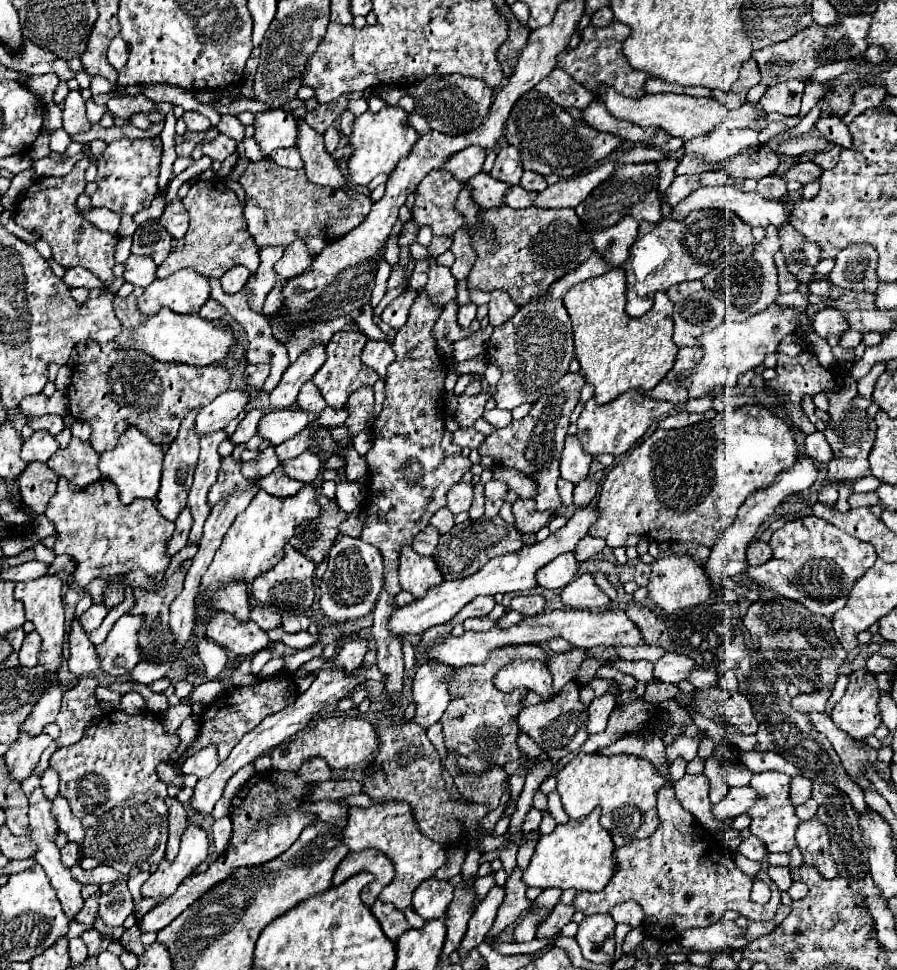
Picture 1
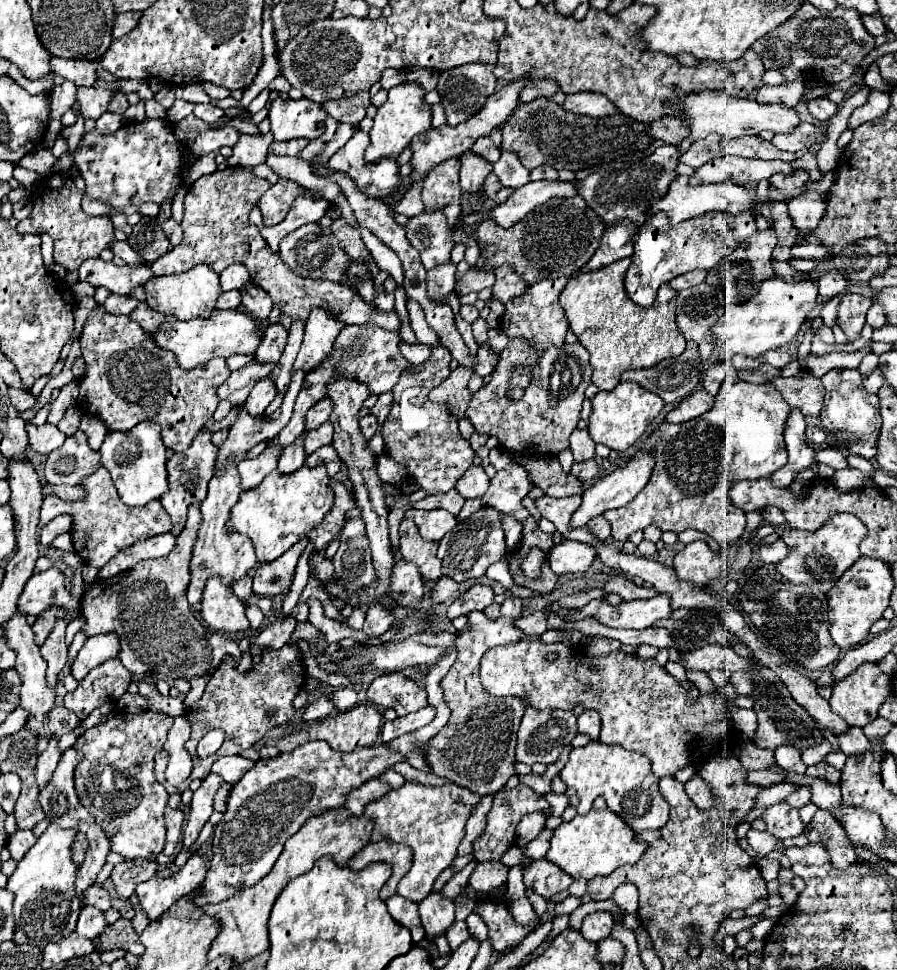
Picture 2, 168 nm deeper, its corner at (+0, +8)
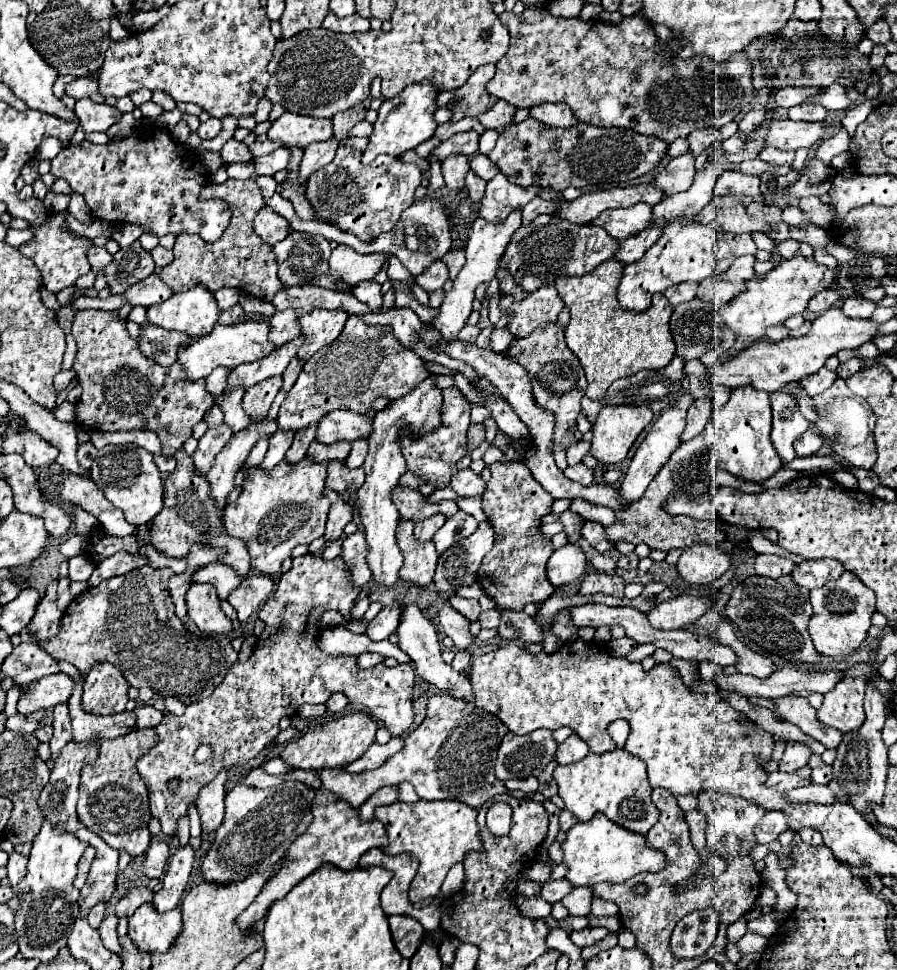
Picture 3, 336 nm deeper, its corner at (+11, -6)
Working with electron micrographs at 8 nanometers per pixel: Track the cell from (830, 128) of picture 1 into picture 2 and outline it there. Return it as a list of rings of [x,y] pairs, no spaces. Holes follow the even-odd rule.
[[[827,97],[813,99],[813,101],[809,101],[807,107],[809,107],[809,113],[811,113],[815,119],[819,119],[819,121],[829,121],[829,119],[835,115],[835,111],[837,111],[837,105],[831,103]]]

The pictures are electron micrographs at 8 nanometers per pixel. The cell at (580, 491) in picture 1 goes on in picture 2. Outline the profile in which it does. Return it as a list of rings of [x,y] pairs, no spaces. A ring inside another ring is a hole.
[[[591,459],[591,461],[585,461],[585,463],[575,463],[573,469],[571,469],[571,475],[575,475],[581,483],[589,483],[597,477],[599,469],[597,469],[597,463]]]

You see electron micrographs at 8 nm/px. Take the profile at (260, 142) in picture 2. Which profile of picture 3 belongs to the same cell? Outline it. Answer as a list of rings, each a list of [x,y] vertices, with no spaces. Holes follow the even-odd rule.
[[[258,177],[258,179],[256,179],[256,183],[262,187],[262,195],[264,195],[264,199],[266,199],[266,201],[276,193],[278,183],[276,183],[272,177]]]

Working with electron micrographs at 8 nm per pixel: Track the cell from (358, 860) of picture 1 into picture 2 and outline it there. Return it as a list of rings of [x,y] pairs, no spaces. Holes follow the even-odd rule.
[[[379,841],[379,843],[367,843],[355,857],[349,859],[349,869],[361,869],[367,863],[383,861],[393,867],[393,875],[383,885],[379,897],[385,901],[391,895],[395,895],[395,887],[401,881],[401,877],[411,869],[411,849],[407,845],[393,843],[393,841]]]

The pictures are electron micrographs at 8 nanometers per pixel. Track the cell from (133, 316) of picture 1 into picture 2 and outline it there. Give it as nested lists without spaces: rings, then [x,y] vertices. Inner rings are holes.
[[[141,301],[137,305],[137,309],[131,311],[129,319],[135,321],[135,323],[139,323],[147,333],[151,333],[151,329],[155,329],[155,325],[161,325],[165,321],[165,315],[159,313],[159,311],[153,311],[145,301]]]

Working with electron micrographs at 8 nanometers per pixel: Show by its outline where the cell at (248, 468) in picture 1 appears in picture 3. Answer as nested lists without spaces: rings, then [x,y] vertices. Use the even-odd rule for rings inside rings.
[[[350,315],[342,335],[330,345],[318,349],[312,359],[304,363],[296,385],[280,405],[276,421],[282,429],[292,427],[294,431],[300,431],[336,409],[368,413],[378,397],[404,397],[404,393],[424,381],[426,375],[424,361],[396,339],[390,325],[368,325]]]

